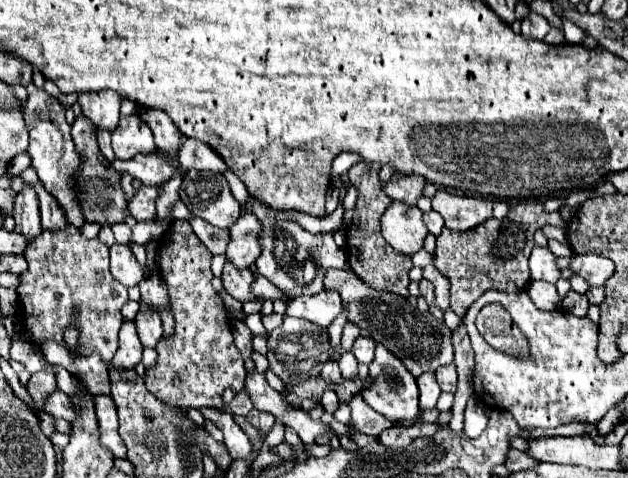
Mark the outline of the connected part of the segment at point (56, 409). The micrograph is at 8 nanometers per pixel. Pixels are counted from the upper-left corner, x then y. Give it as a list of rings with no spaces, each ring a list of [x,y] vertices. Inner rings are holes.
[[[60,390],[52,392],[50,398],[46,398],[44,412],[52,414],[54,418],[64,418],[64,420],[68,420],[68,422],[72,422],[74,416],[76,416],[76,412],[74,412],[74,408],[72,408],[72,404],[70,404],[70,396],[66,396],[66,394],[60,392]]]

